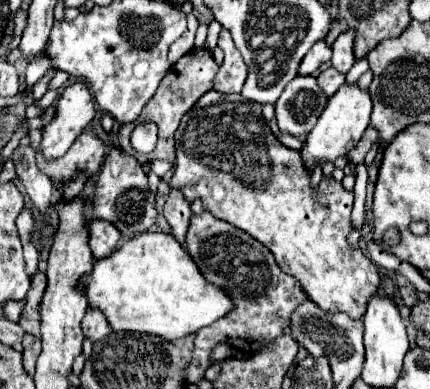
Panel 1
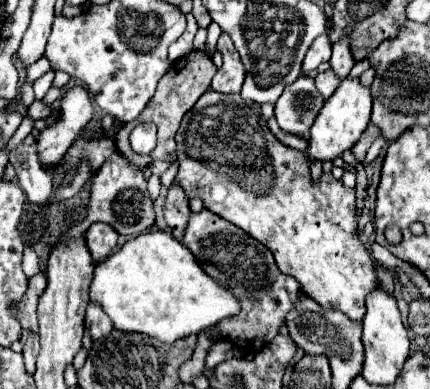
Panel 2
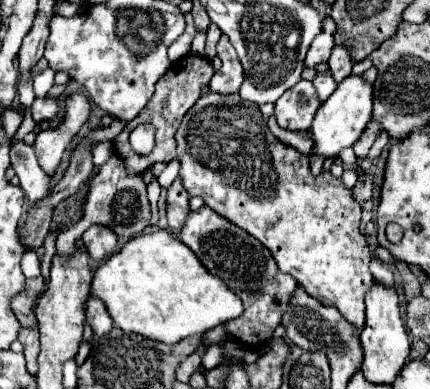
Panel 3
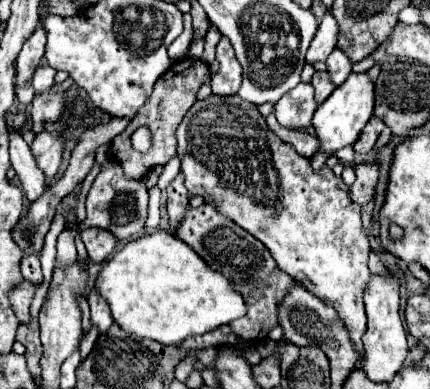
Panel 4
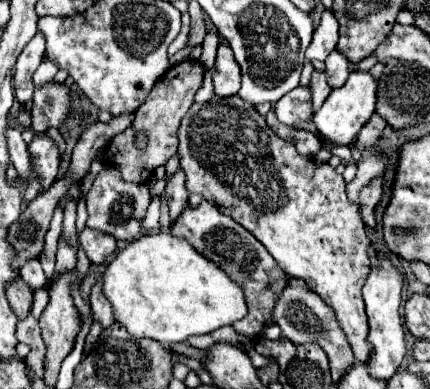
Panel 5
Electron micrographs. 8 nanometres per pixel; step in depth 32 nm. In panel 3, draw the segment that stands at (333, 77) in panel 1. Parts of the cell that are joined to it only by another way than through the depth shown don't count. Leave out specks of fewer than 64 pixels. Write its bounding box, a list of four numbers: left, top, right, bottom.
[312,72,336,102]

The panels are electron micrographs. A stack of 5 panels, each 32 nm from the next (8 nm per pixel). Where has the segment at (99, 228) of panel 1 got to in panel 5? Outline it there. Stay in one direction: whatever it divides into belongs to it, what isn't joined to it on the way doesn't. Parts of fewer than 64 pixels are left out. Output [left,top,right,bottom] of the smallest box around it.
[78,228,116,264]

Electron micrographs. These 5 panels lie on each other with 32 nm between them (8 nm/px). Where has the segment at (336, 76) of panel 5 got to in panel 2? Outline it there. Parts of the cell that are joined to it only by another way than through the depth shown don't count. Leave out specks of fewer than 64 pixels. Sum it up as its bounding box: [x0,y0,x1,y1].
[328,38,354,78]

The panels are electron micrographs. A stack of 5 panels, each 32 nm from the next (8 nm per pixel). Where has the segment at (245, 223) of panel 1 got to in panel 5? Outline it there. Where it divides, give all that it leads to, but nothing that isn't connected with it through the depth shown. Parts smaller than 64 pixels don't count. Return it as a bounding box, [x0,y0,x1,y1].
[178,96,372,364]

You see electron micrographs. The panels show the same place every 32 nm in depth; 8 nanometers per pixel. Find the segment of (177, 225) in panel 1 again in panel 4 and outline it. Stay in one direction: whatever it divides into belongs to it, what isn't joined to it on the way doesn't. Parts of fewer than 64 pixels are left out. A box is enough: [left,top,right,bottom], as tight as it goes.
[166,174,188,232]

